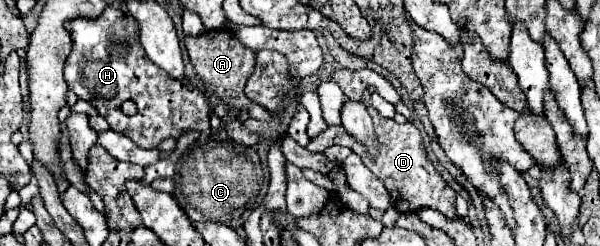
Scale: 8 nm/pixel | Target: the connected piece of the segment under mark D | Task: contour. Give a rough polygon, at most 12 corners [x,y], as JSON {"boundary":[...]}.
{"boundary":[[369,107],[379,153],[341,125],[307,149],[349,147],[385,183],[399,213],[455,217],[455,191],[427,159],[413,123]]}

